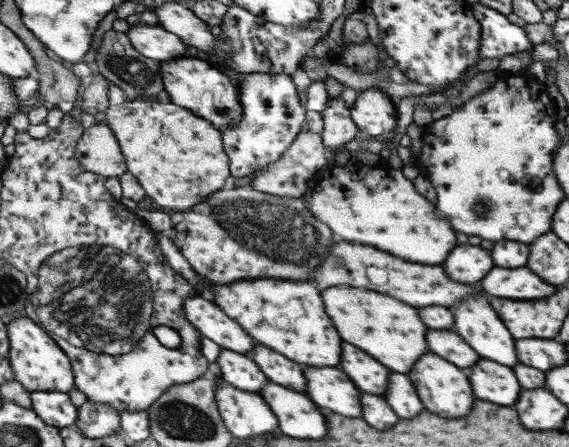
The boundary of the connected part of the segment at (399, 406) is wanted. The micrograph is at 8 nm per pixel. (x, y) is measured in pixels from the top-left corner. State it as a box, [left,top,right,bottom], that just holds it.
[384,371,425,418]

